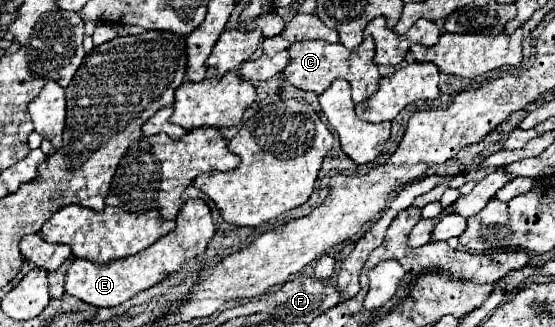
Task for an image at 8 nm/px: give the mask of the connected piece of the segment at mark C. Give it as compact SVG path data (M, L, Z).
M372 36L364 38L364 42L356 50L348 50L342 44L330 44L324 40L304 40L304 42L294 42L288 48L288 52L290 52L290 64L286 66L284 76L292 86L300 90L322 94L334 80L342 78L350 82L356 104L370 98L378 90L380 74L378 74L378 66L372 60L374 58Z

